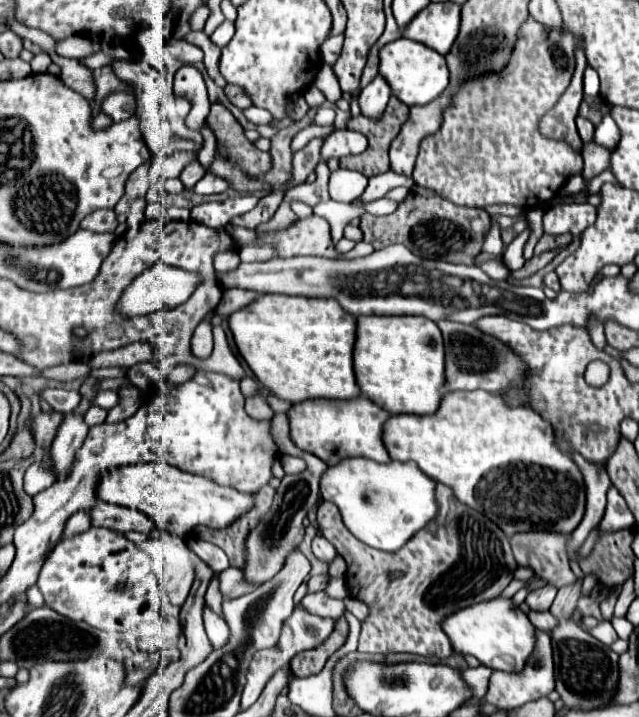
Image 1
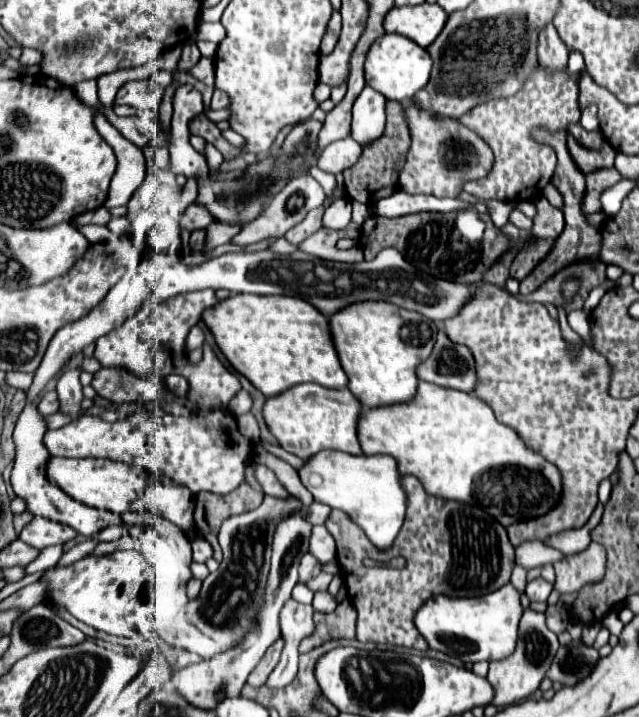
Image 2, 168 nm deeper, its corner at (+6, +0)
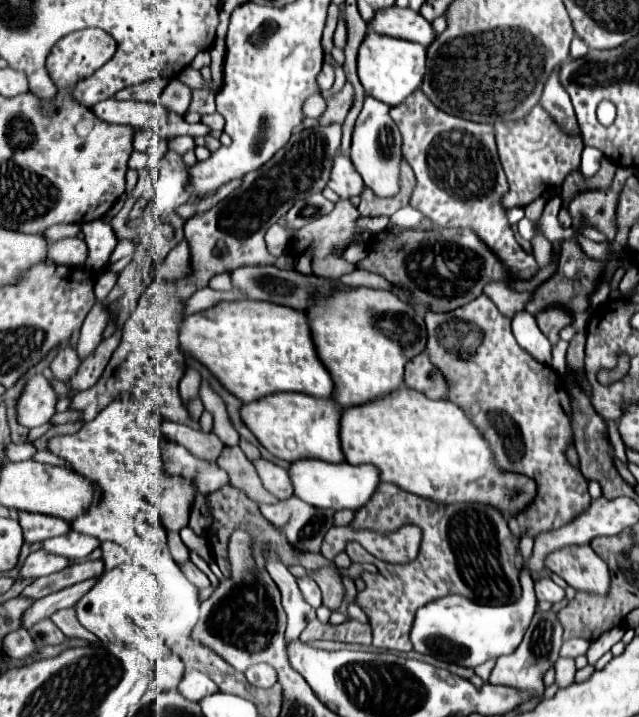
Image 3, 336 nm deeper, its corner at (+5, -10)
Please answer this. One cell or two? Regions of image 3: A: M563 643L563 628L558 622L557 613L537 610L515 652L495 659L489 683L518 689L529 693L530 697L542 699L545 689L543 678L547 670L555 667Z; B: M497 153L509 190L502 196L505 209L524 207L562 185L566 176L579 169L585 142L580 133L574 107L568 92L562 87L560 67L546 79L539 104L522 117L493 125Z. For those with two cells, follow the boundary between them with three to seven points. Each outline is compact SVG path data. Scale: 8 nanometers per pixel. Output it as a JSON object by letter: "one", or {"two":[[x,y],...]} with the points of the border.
{"A":"one","B":{"two":[[539,105],[566,132],[570,134],[574,132],[579,133]]}}

